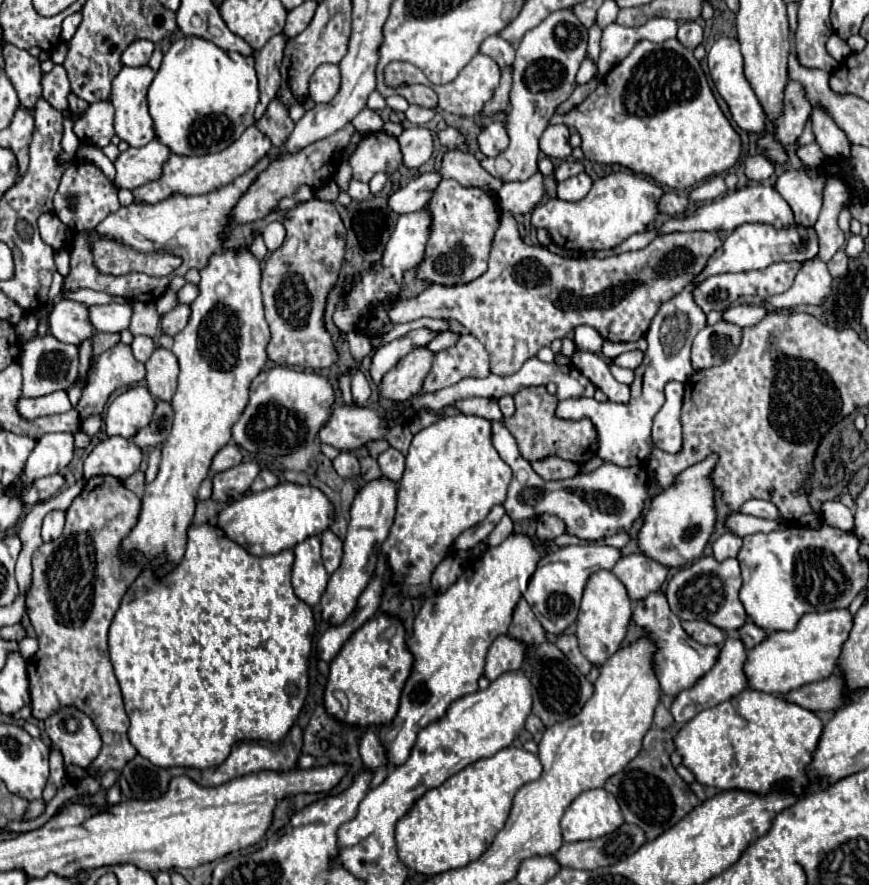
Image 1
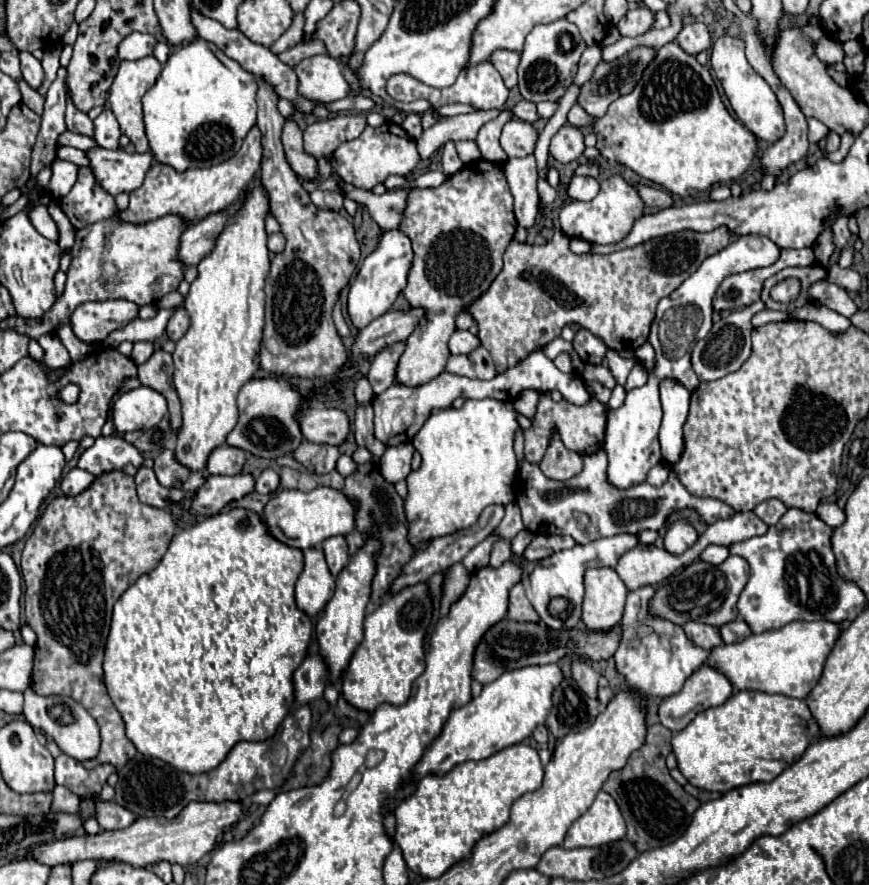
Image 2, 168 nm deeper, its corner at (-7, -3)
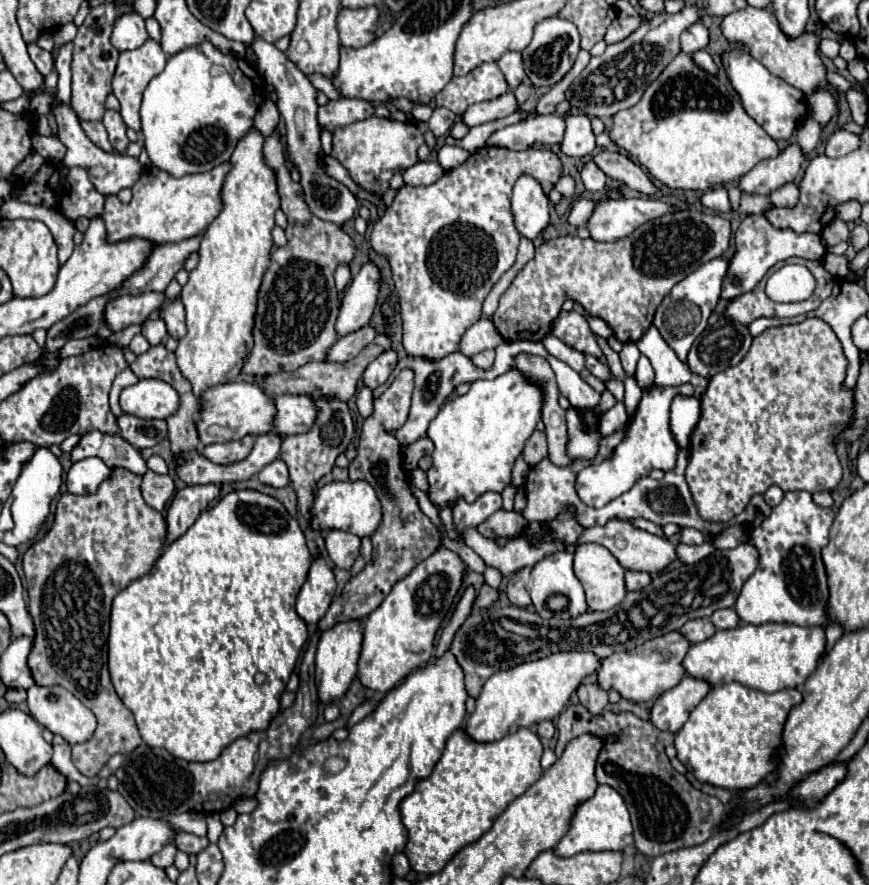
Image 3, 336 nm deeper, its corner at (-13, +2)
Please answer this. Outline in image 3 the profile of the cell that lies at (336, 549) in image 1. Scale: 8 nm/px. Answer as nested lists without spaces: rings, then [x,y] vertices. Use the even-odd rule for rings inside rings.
[[[328,531],[324,541],[332,563],[340,569],[350,569],[360,553],[360,537],[348,531]]]

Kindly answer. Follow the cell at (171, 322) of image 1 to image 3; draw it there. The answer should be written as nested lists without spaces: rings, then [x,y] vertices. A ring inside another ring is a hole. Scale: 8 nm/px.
[[[174,299],[174,301],[166,301],[162,305],[162,321],[166,323],[166,329],[168,329],[168,335],[174,337],[176,341],[180,341],[184,335],[186,335],[186,321],[184,321],[184,305],[180,299]]]

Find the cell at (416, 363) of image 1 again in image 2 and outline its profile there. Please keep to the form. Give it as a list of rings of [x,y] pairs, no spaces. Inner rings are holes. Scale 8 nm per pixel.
[[[476,160],[472,164],[466,164],[466,168],[460,170],[458,174],[446,178],[446,182],[440,184],[438,188],[410,190],[408,206],[404,210],[404,220],[400,224],[400,230],[412,238],[412,248],[414,248],[414,262],[408,274],[404,296],[408,298],[410,306],[424,306],[428,310],[428,316],[408,336],[406,350],[396,370],[398,384],[416,388],[416,386],[428,384],[430,380],[434,380],[434,376],[440,376],[444,372],[446,360],[450,356],[448,338],[456,330],[454,328],[456,314],[464,306],[472,304],[480,294],[484,294],[488,286],[494,282],[494,278],[498,276],[498,272],[502,270],[502,254],[506,250],[506,244],[514,238],[514,232],[516,232],[512,196],[510,196],[502,166],[486,162],[486,160]]]

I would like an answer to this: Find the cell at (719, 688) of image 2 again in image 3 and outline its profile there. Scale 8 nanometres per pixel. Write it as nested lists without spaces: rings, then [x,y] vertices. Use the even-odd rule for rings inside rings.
[[[684,675],[680,683],[668,691],[664,691],[652,705],[650,721],[660,729],[668,733],[680,731],[680,727],[686,723],[686,715],[704,699],[704,695],[710,691],[710,685],[702,679],[694,679],[690,675]]]

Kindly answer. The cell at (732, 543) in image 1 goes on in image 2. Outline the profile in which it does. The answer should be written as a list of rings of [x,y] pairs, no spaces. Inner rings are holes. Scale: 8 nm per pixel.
[[[712,544],[712,546],[708,546],[708,548],[700,554],[700,560],[710,562],[710,564],[722,564],[728,556],[730,556],[730,550],[728,550],[726,546],[716,546],[716,544]]]

